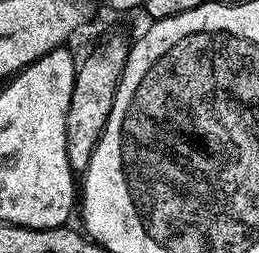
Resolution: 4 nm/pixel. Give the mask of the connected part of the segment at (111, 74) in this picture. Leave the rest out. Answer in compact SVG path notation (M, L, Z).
M113 33L105 37L77 67L71 107L67 107L67 159L74 174L84 174L91 163L91 155L99 143L105 130L107 119L111 115L111 107L115 103L115 91L119 87L119 79L123 75L123 67L129 58L130 38L120 37Z

